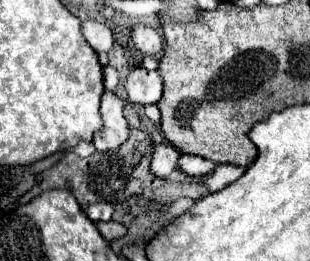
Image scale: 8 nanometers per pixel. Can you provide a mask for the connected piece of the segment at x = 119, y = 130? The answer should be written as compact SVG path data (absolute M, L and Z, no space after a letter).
M105 92L101 96L103 128L93 136L93 144L99 152L119 148L129 138L129 124L123 116L123 106L125 102L117 98L113 92Z

